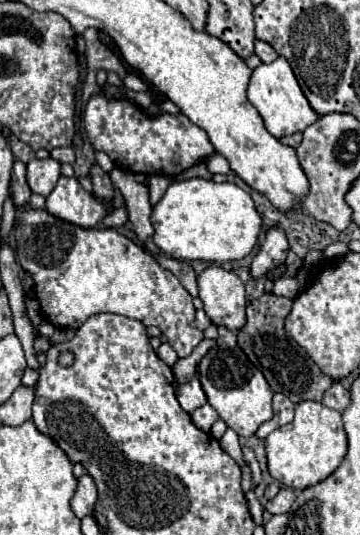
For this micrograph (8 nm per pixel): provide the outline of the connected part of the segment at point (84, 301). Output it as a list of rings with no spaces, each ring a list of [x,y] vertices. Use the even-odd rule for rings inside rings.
[[[25,208],[19,214],[17,260],[35,280],[35,296],[45,320],[53,326],[79,328],[89,316],[113,312],[135,318],[145,326],[157,326],[179,358],[185,358],[203,340],[195,326],[191,294],[143,248],[115,228],[79,228],[51,216],[47,210]]]

